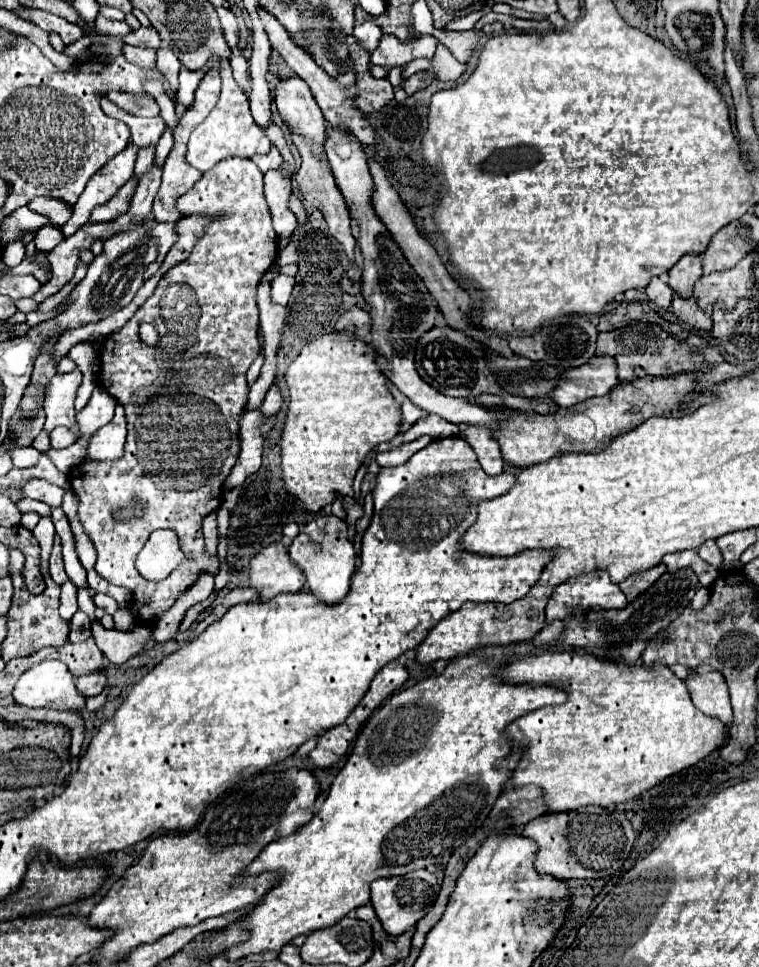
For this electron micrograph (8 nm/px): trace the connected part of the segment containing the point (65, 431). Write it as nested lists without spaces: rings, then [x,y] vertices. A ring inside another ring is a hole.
[[[55,428],[51,432],[51,446],[53,448],[67,448],[71,446],[73,442],[77,442],[77,436],[75,436],[77,428],[71,430],[71,428]]]

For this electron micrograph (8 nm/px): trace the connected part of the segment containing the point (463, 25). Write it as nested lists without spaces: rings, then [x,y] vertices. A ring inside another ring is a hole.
[[[482,8],[477,12],[472,12],[467,16],[463,16],[461,18],[456,18],[444,26],[442,30],[444,31],[460,31],[460,29],[472,29],[475,27],[477,21],[489,13],[489,8]]]

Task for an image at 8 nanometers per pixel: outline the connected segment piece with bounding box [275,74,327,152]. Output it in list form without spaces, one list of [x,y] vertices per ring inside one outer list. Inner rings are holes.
[[[295,74],[281,80],[275,88],[275,106],[289,128],[295,128],[301,136],[311,138],[319,152],[323,150],[327,126],[311,90],[307,88],[307,82]]]

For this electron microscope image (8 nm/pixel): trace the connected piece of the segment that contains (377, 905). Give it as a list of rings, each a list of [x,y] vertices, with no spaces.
[[[415,870],[405,876],[379,878],[371,884],[371,904],[375,908],[377,918],[383,924],[383,930],[391,936],[399,936],[409,928],[413,928],[431,910],[437,894],[439,894],[439,884],[435,876],[427,870]]]

